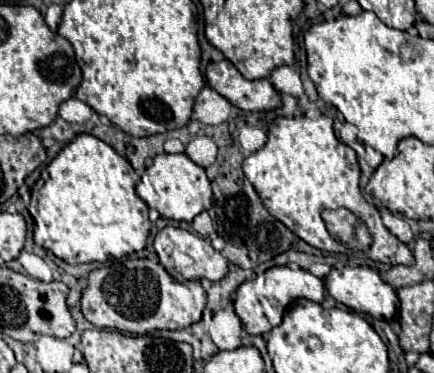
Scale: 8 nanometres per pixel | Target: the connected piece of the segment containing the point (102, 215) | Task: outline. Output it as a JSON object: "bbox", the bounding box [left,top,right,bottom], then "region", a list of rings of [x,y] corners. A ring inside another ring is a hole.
{"bbox":[28,135,150,263],"region":[[[78,135],[70,141],[48,167],[42,171],[40,179],[32,187],[32,201],[28,211],[35,220],[34,241],[36,245],[52,251],[58,259],[66,263],[90,263],[106,261],[108,257],[124,257],[146,247],[150,235],[148,205],[136,195],[138,175],[126,157],[118,155],[110,145],[100,141],[94,135]]]}

